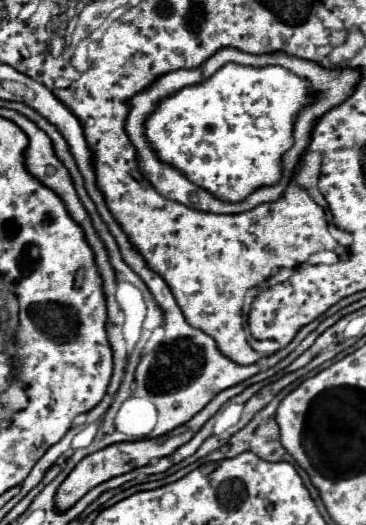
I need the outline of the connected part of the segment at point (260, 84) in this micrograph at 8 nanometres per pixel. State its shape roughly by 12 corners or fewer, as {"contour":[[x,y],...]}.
{"contour":[[227,63],[145,121],[159,161],[239,203],[283,177],[315,89]]}

